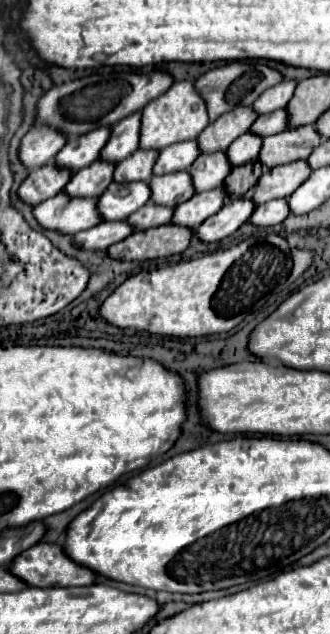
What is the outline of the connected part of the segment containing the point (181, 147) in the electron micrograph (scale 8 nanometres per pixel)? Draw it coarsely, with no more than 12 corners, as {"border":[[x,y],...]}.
{"border":[[197,140],[161,150],[153,174],[187,170],[199,154]]}

